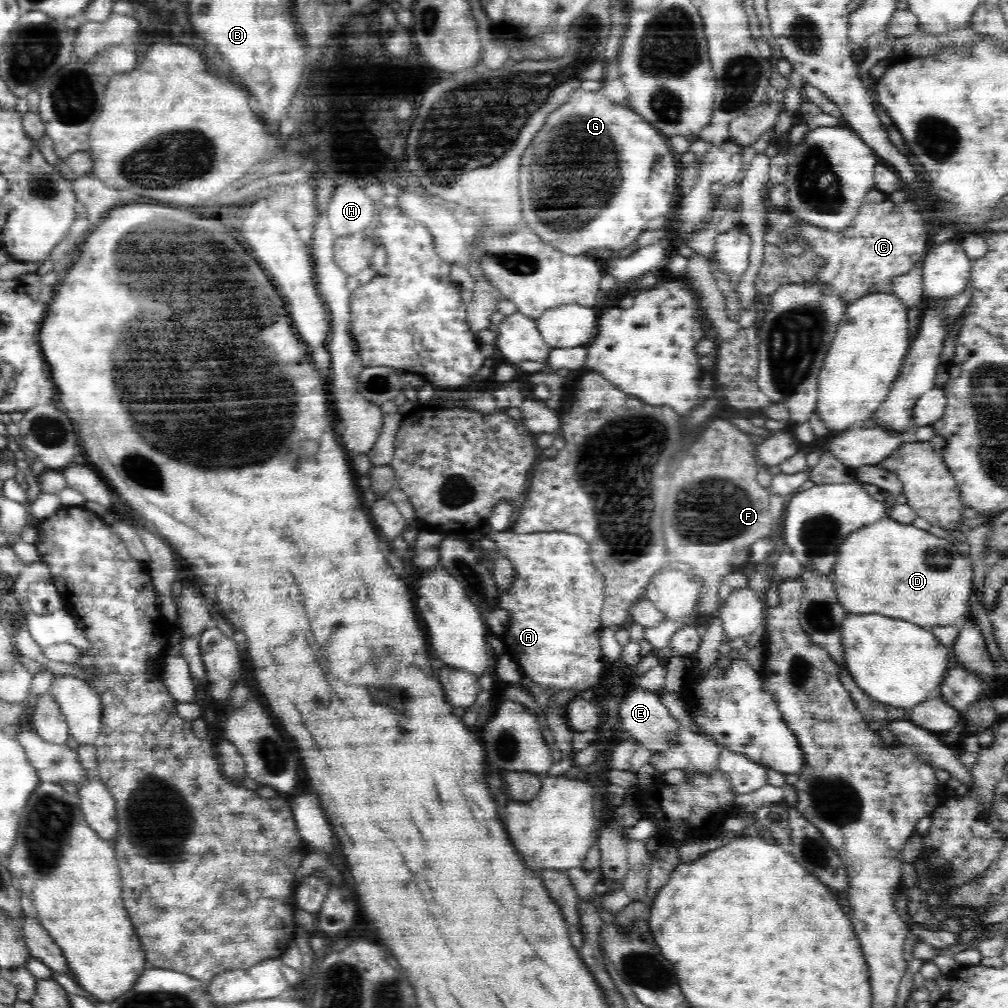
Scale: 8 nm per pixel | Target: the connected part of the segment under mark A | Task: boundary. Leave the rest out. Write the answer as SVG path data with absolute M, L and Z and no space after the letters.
M512 530L507 531L491 531L489 533L490 539L496 543L496 552L493 555L497 557L506 557L513 566L513 581L509 589L501 590L498 599L498 608L506 610L510 613L508 618L507 629L503 634L498 636L502 642L504 642L504 654L508 655L518 666L520 667L521 674L528 677L528 680L536 682L538 686L544 688L552 687L558 688L558 690L574 690L581 691L584 689L590 689L595 686L598 682L604 681L604 670L605 659L604 653L601 649L600 638L601 630L604 628L601 623L601 613L605 604L605 580L602 573L597 570L592 563L588 550L589 545L579 538L578 536L563 532L534 532L534 533L514 533Z

